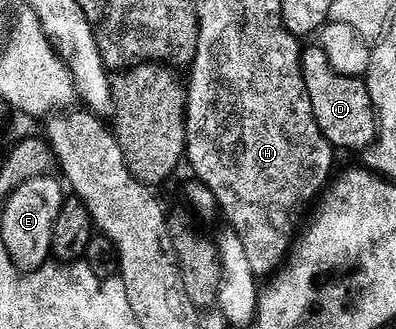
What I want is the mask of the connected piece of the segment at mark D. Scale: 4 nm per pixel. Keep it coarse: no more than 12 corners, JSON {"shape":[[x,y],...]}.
{"shape":[[318,45],[300,52],[318,129],[333,148],[376,141],[367,82],[338,73]]}

